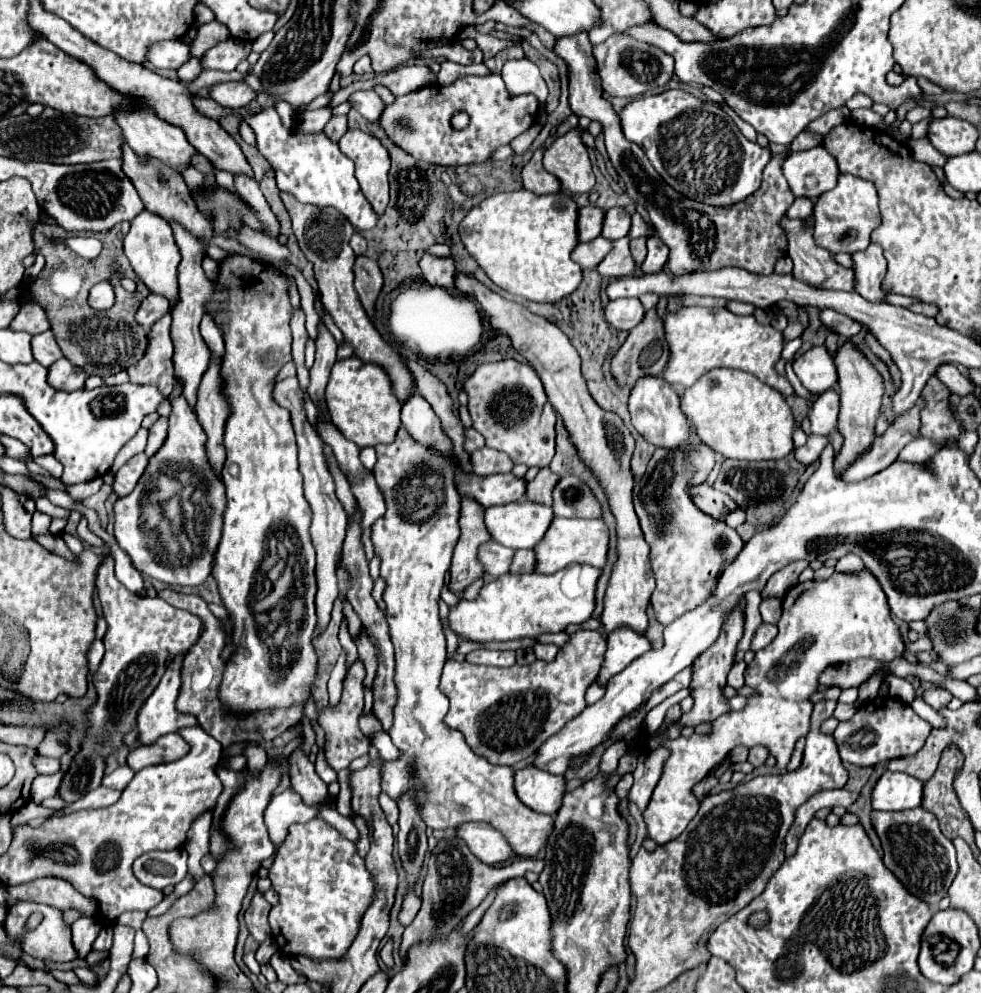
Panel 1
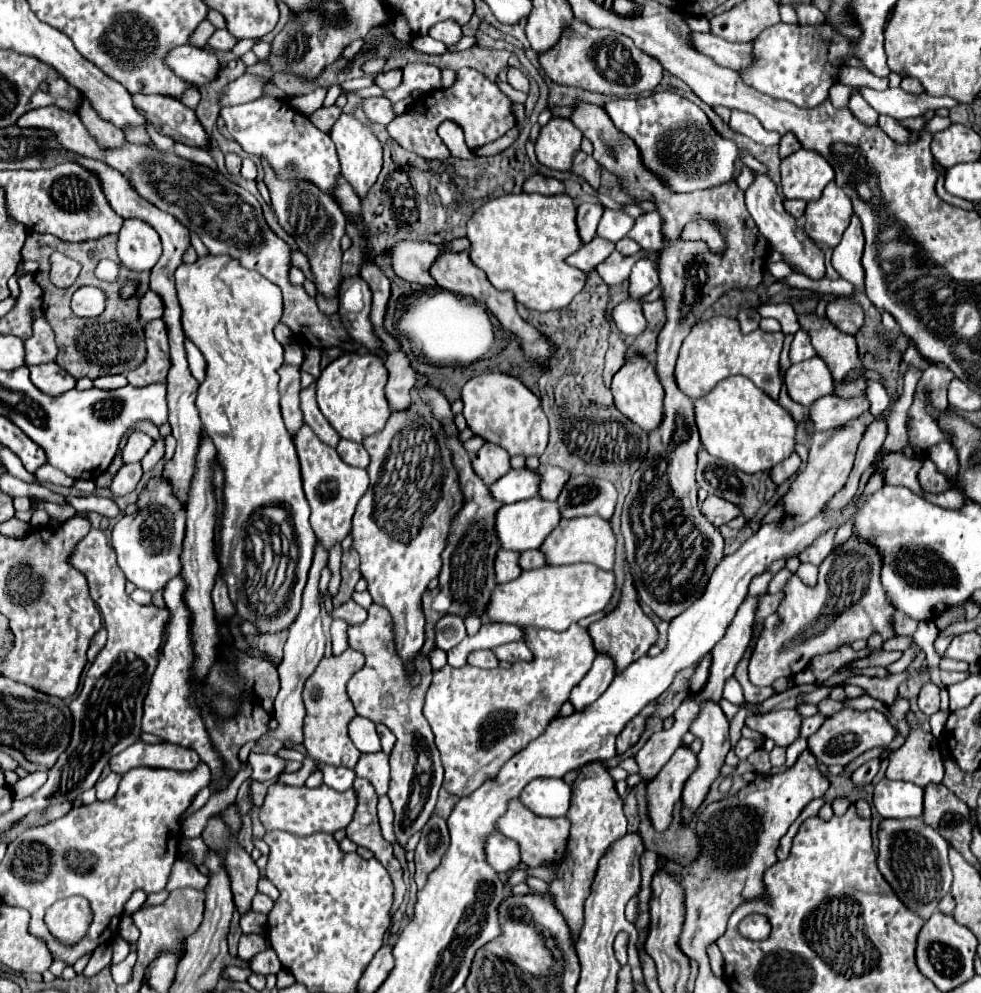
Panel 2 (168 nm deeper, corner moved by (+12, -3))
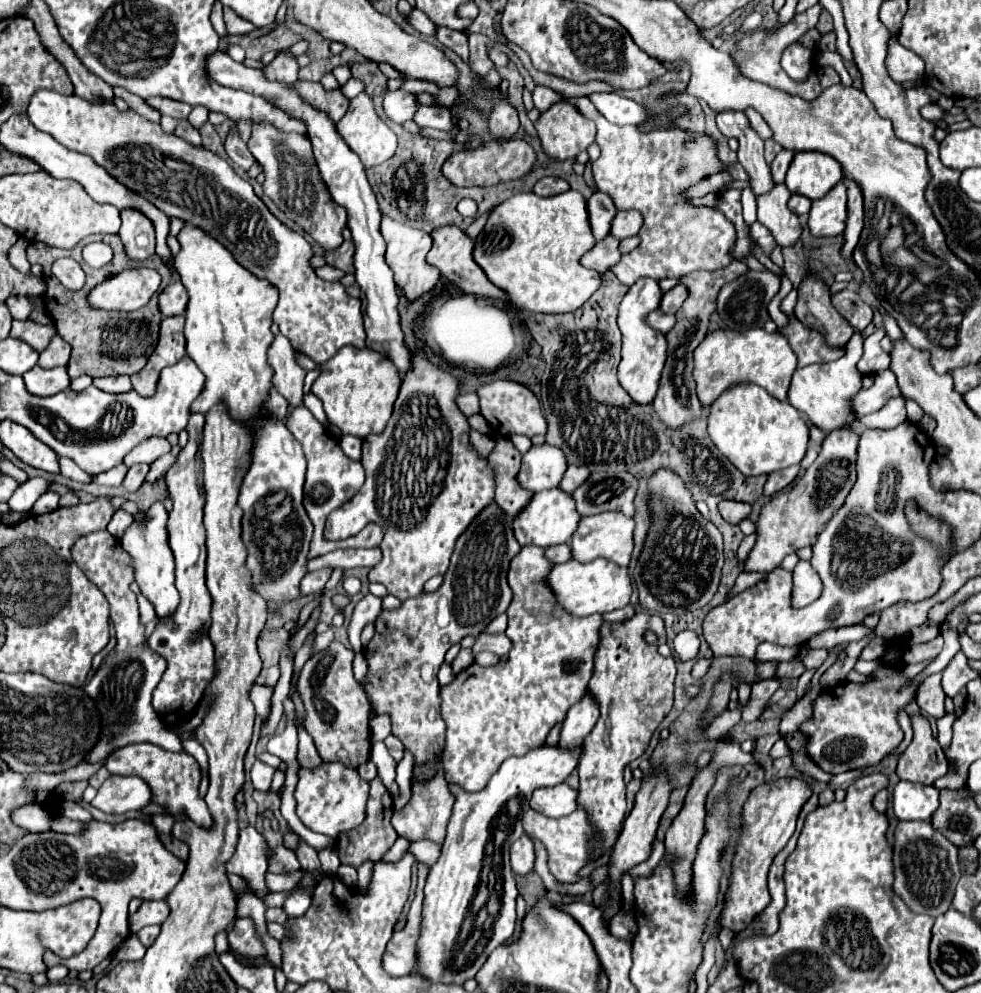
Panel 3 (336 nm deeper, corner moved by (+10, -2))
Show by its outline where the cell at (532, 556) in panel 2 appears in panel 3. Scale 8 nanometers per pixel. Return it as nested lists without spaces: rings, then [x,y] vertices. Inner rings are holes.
[[[567,543],[563,545],[553,545],[553,547],[547,547],[547,557],[553,561],[553,563],[565,563],[571,559],[571,547]]]

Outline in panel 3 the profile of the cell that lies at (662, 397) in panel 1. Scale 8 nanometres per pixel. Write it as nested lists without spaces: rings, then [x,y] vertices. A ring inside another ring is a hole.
[[[639,279],[621,301],[617,325],[623,333],[623,349],[621,349],[621,363],[619,363],[619,383],[625,391],[633,397],[635,403],[651,403],[655,399],[655,391],[659,387],[661,369],[667,359],[667,337],[665,333],[647,325],[647,315],[655,311],[661,303],[663,291],[659,289],[655,279]]]

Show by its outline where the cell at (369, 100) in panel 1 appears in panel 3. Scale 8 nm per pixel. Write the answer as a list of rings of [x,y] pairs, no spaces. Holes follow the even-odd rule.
[[[399,89],[399,91],[387,91],[387,95],[383,99],[383,107],[391,121],[405,123],[415,117],[415,113],[419,109],[419,101],[417,101],[417,95]]]

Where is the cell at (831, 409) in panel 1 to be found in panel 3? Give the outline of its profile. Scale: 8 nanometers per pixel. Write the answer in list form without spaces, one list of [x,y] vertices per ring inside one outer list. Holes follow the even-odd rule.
[[[883,369],[879,373],[875,373],[875,383],[869,389],[861,389],[857,393],[857,397],[853,399],[853,409],[855,409],[855,417],[863,417],[867,413],[879,411],[891,397],[899,397],[901,391],[897,387],[895,375],[889,369]]]

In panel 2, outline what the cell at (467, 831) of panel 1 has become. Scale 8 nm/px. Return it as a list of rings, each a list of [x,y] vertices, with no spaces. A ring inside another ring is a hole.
[[[493,832],[485,840],[485,860],[491,868],[497,868],[497,872],[507,872],[519,866],[519,848],[517,842],[501,836],[499,832]]]

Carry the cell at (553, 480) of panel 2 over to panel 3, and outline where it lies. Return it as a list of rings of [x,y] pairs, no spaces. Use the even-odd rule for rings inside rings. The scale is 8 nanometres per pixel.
[[[569,465],[563,475],[563,483],[559,487],[567,493],[573,493],[581,483],[585,483],[589,479],[589,473],[591,471],[585,465]]]

